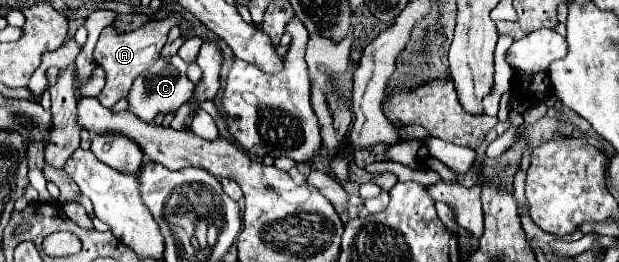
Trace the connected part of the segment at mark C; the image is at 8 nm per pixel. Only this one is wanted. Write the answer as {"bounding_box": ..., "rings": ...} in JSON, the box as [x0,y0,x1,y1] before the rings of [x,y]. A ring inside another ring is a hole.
{"bounding_box":[126,55,194,123],"rings":[[[178,55],[158,59],[152,65],[152,69],[148,69],[148,73],[140,73],[140,77],[136,77],[136,81],[132,83],[132,89],[126,97],[128,111],[136,115],[140,121],[152,123],[160,113],[166,115],[166,113],[178,111],[178,107],[192,97],[192,89],[194,89],[194,83],[186,77],[186,63]]]}

